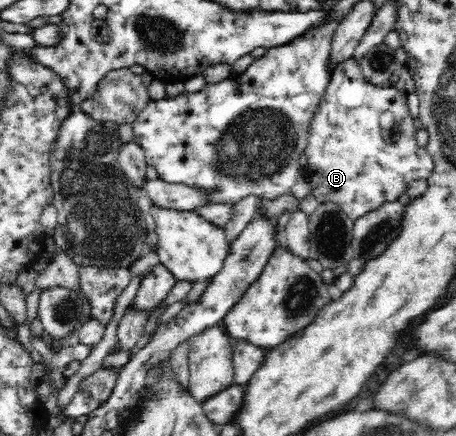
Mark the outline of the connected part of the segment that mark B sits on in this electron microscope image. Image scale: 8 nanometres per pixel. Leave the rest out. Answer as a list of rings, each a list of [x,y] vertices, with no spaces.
[[[348,58],[335,67],[309,125],[304,151],[307,157],[304,174],[311,185],[311,194],[319,203],[337,203],[350,219],[355,220],[384,202],[398,200],[411,182],[428,179],[432,175],[434,160],[416,142],[414,135],[417,129],[408,111],[406,97],[407,93],[395,85],[374,86],[366,81],[354,58]]]

